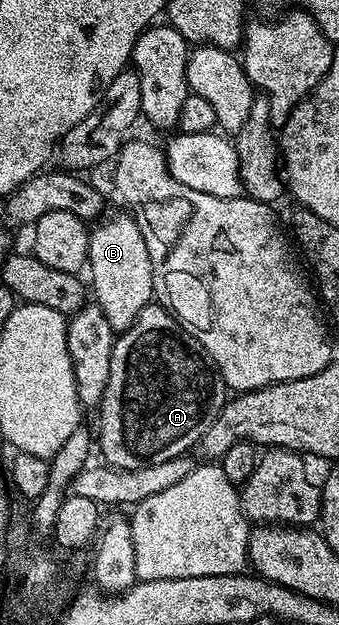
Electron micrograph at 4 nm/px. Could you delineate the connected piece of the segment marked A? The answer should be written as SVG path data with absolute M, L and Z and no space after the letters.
M153 303L142 307L138 319L129 329L123 330L112 342L112 354L110 355L110 379L106 379L106 391L102 395L98 406L100 413L100 437L98 433L98 453L104 456L103 464L114 469L141 469L150 467L154 463L166 463L166 459L185 456L202 440L207 429L214 425L219 419L220 412L226 402L226 386L220 379L219 373L216 372L216 366L204 352L204 348L195 341L188 333L177 323L176 318L159 303Z

